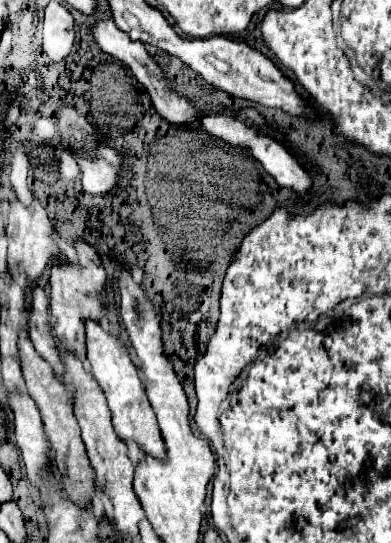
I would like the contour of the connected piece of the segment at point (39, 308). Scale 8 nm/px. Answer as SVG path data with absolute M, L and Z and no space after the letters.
M33 286L31 302L29 302L29 338L39 352L41 358L45 358L57 372L57 376L63 372L63 364L59 360L59 348L49 326L49 298L43 294L41 288Z

